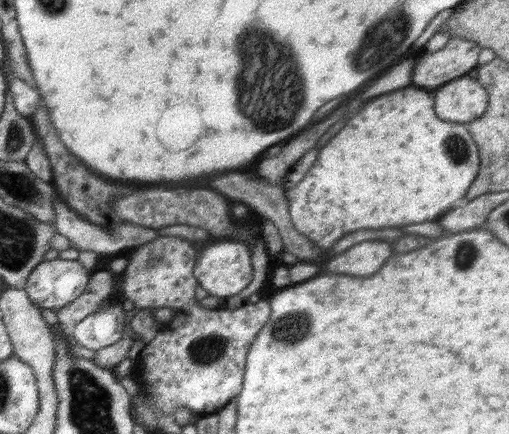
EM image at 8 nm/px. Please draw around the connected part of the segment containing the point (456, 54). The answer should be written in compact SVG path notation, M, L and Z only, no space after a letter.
M452 37L444 48L418 55L411 83L421 89L438 88L448 81L466 76L468 71L478 67L480 49L474 41Z

